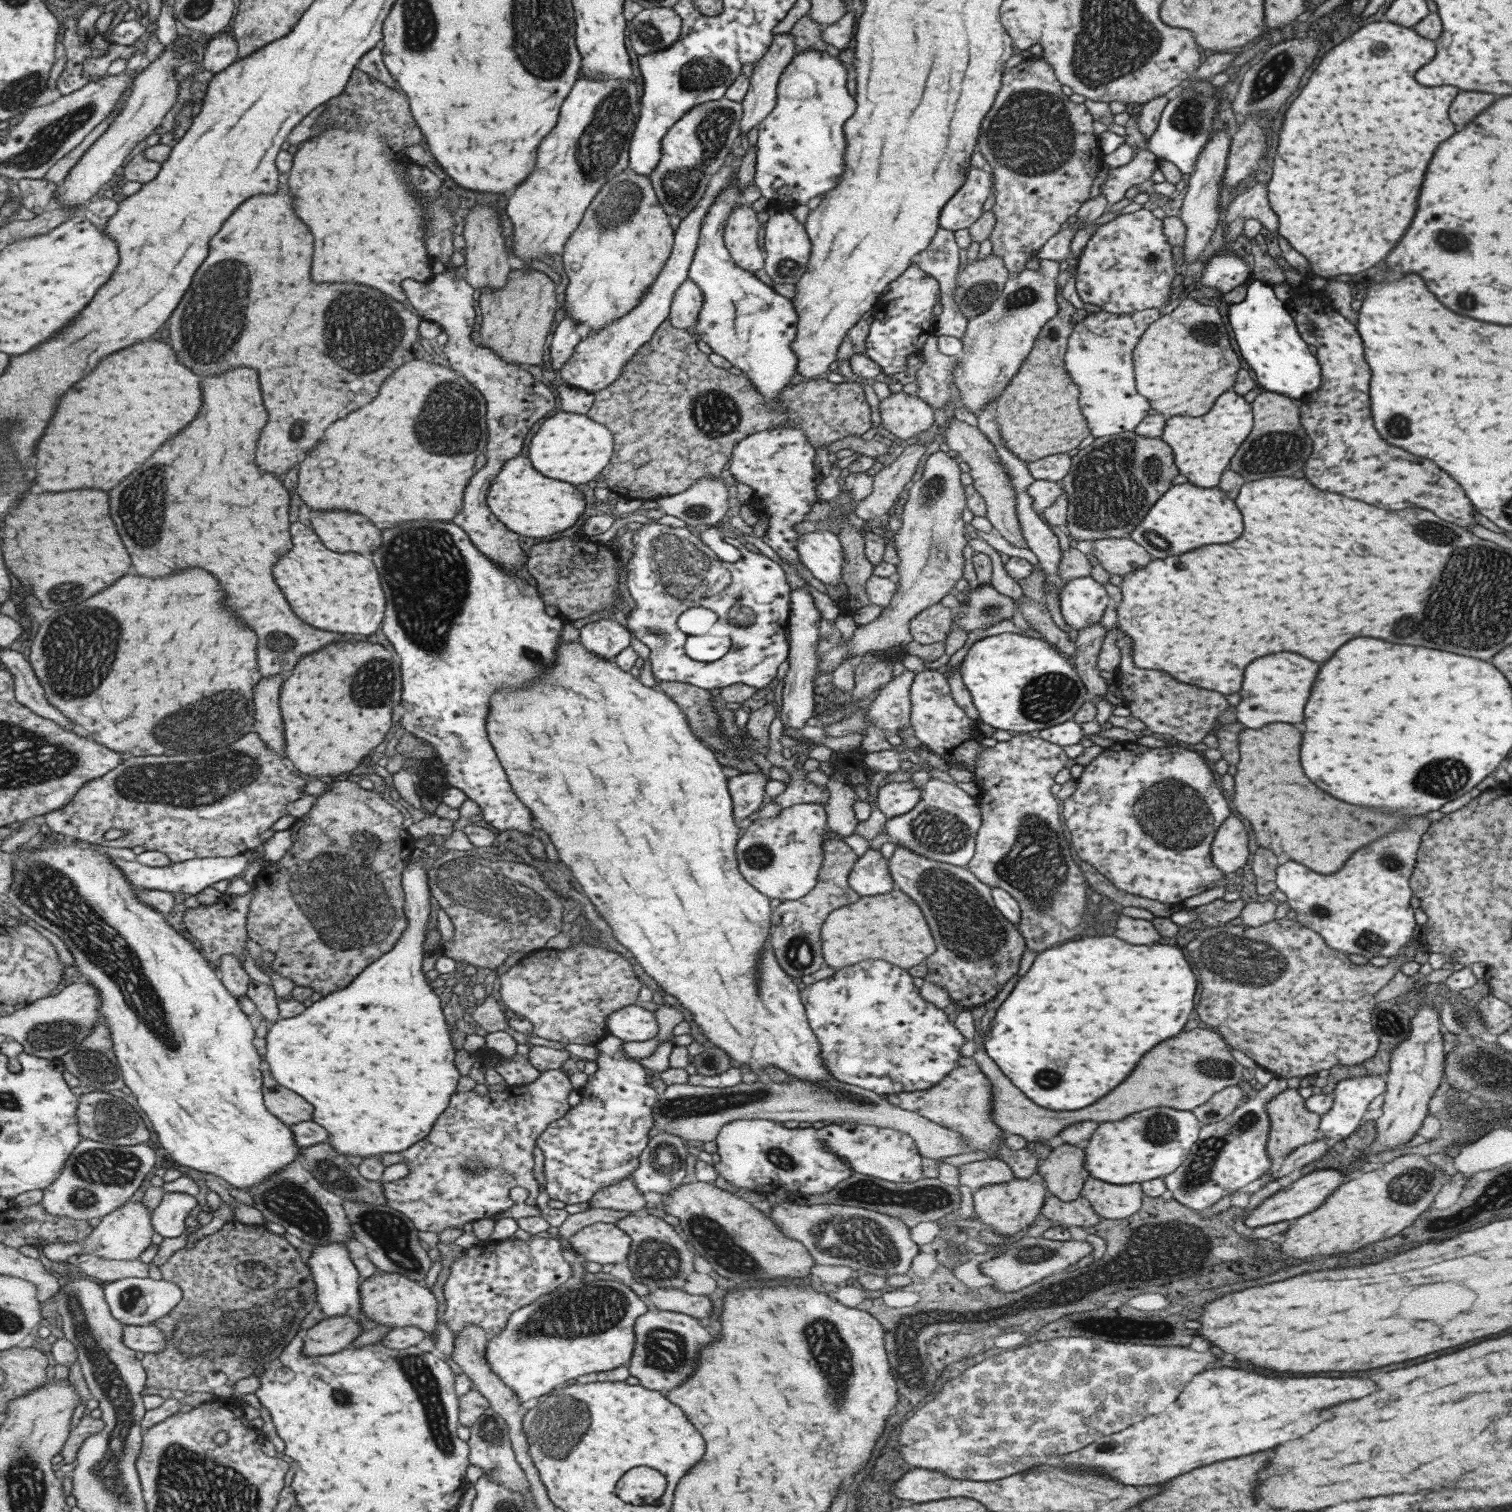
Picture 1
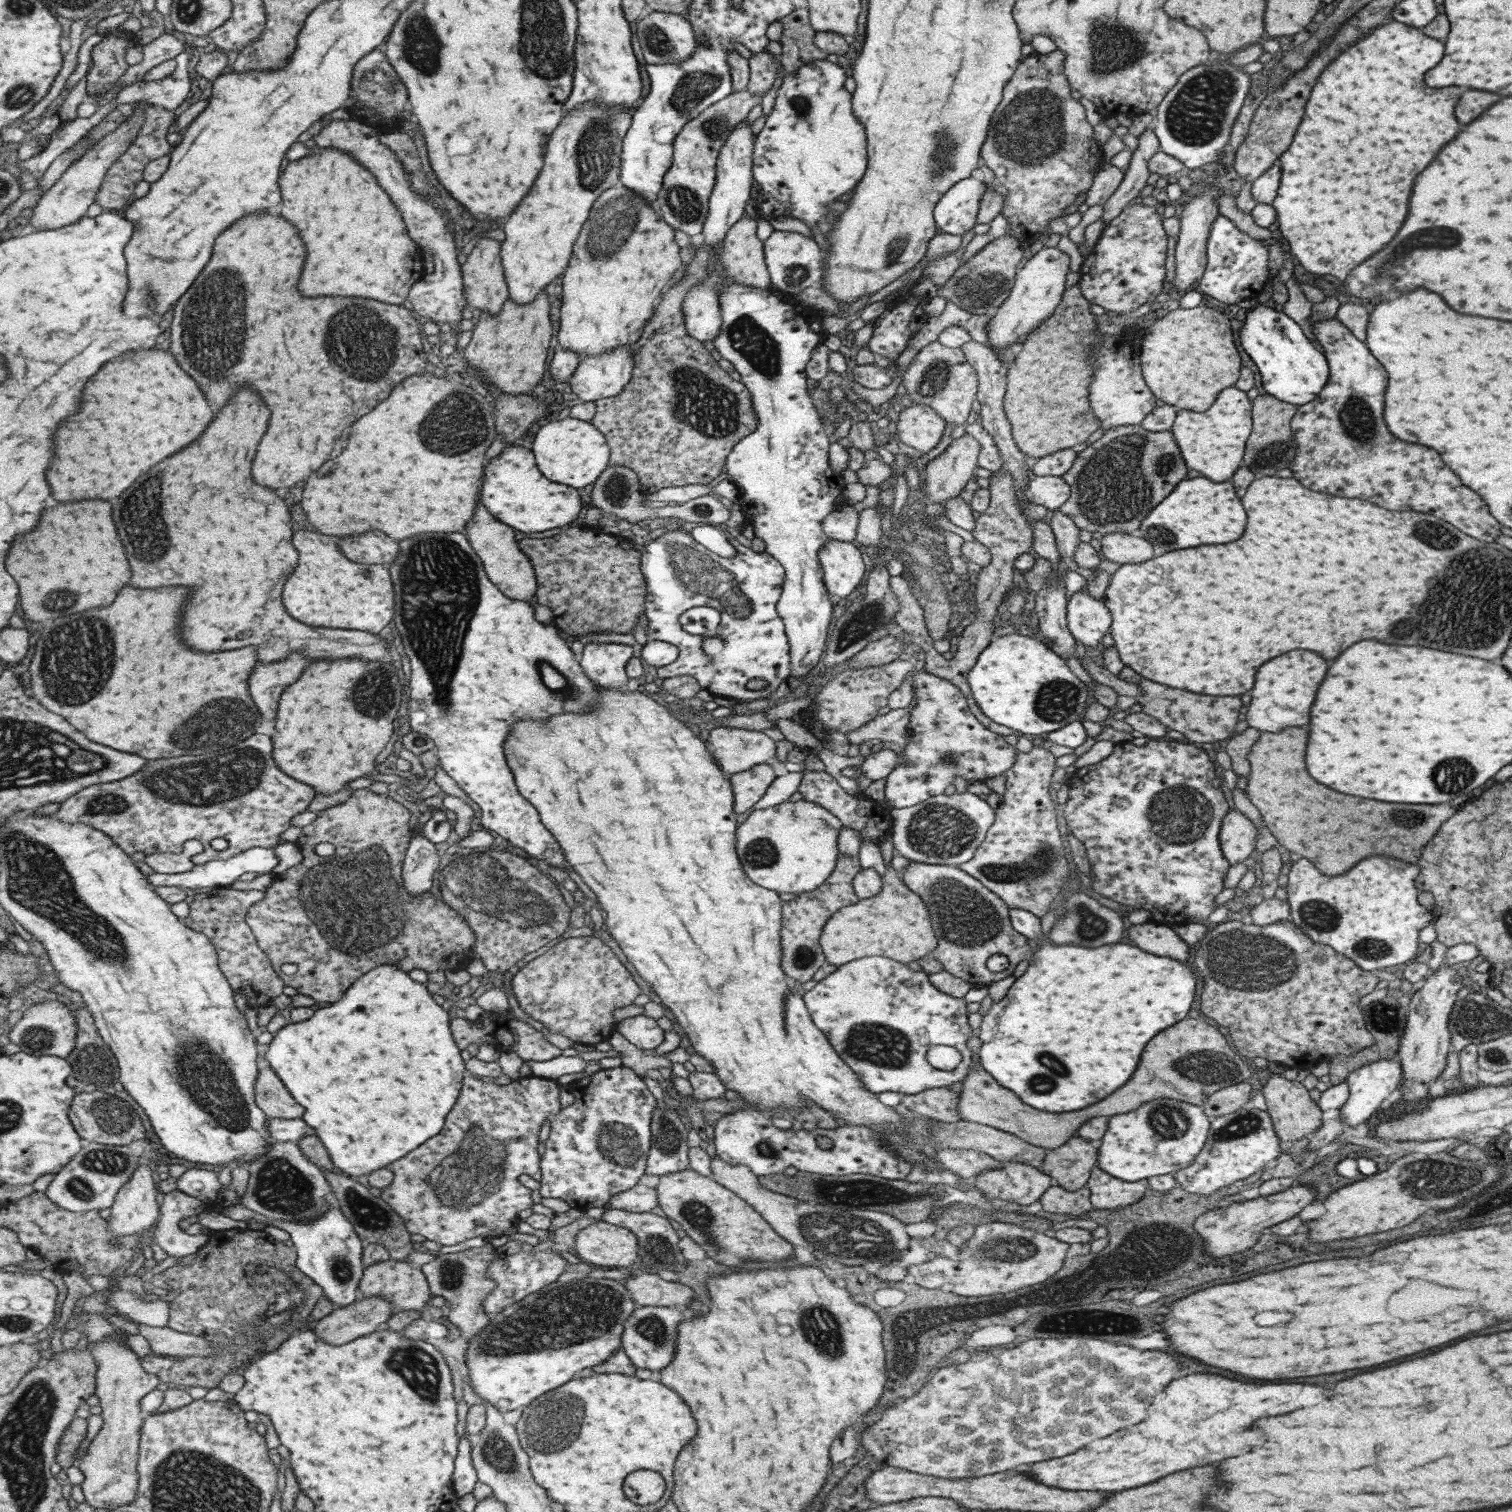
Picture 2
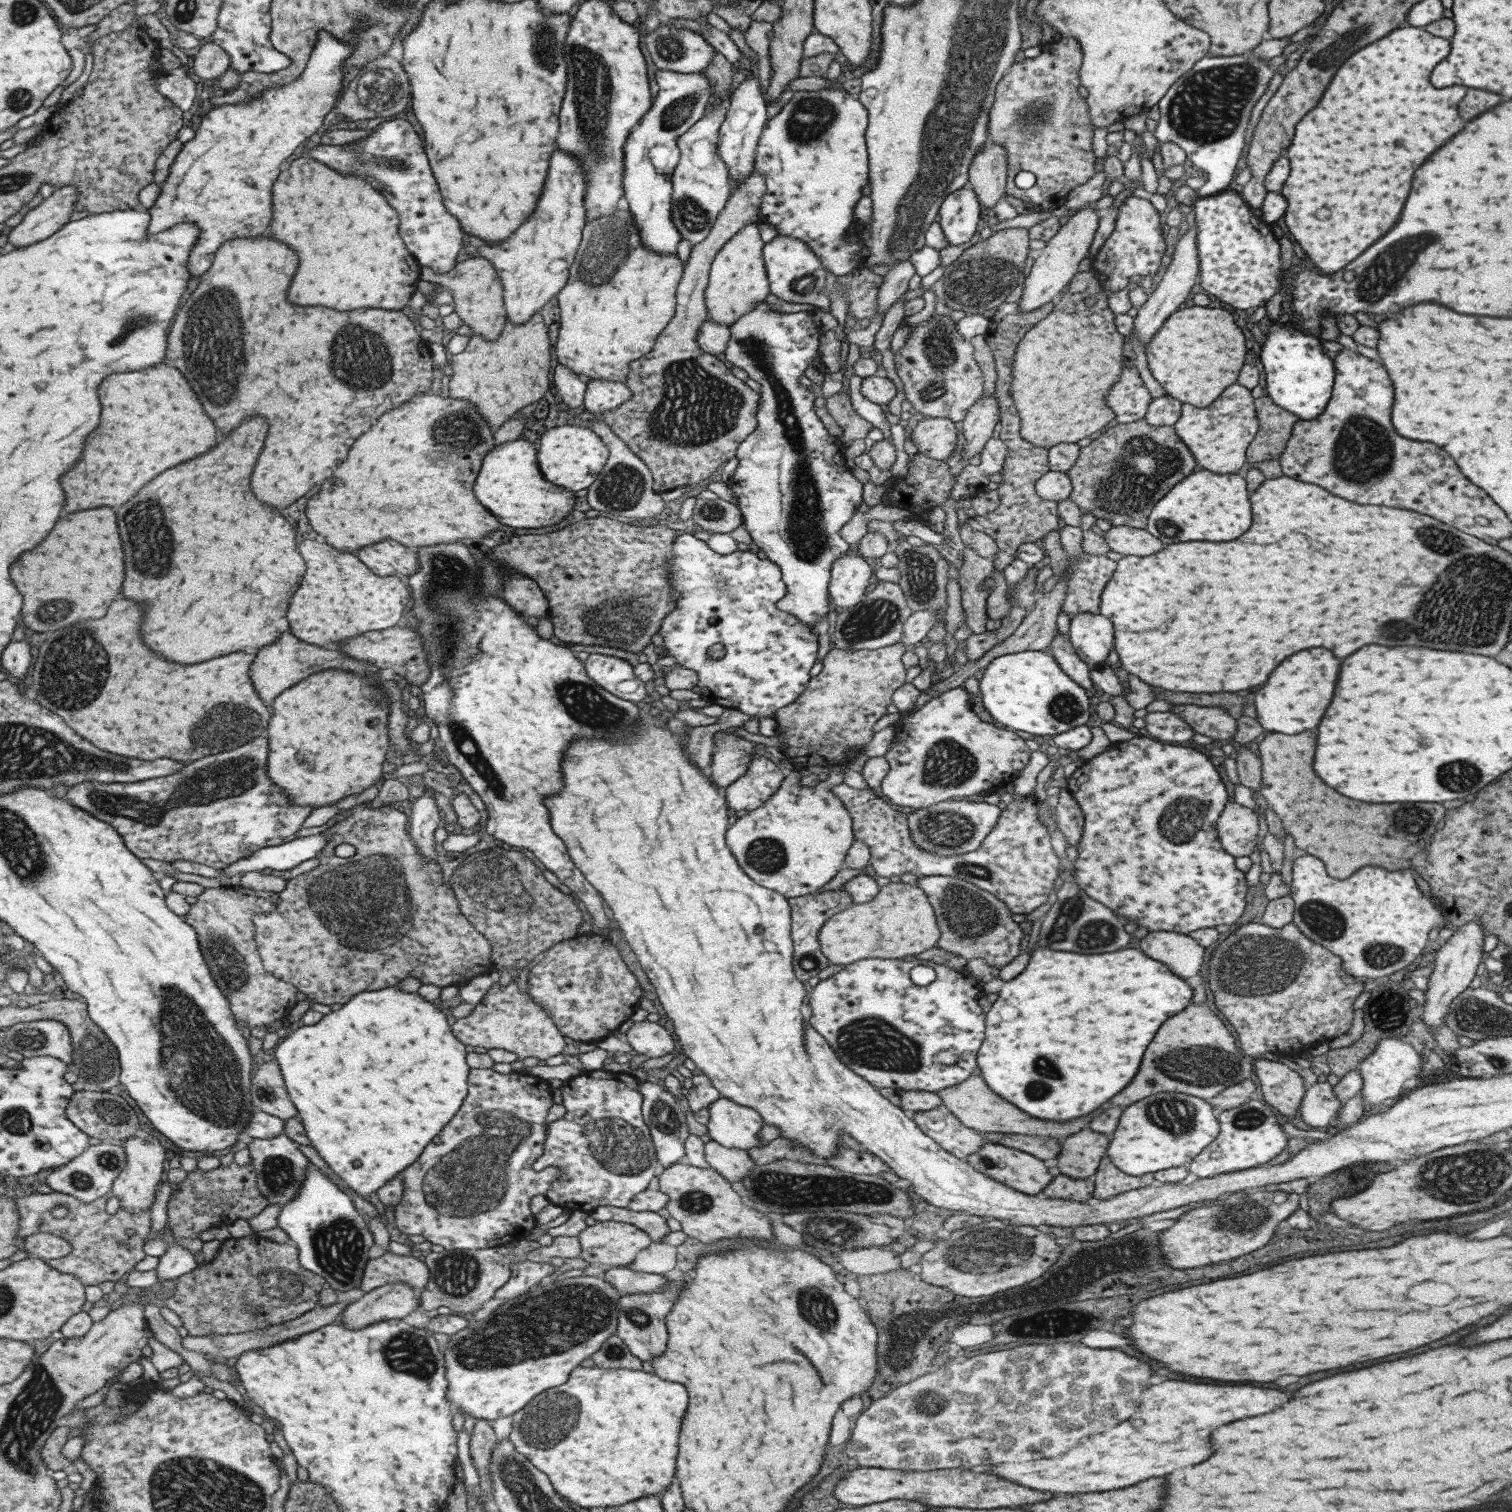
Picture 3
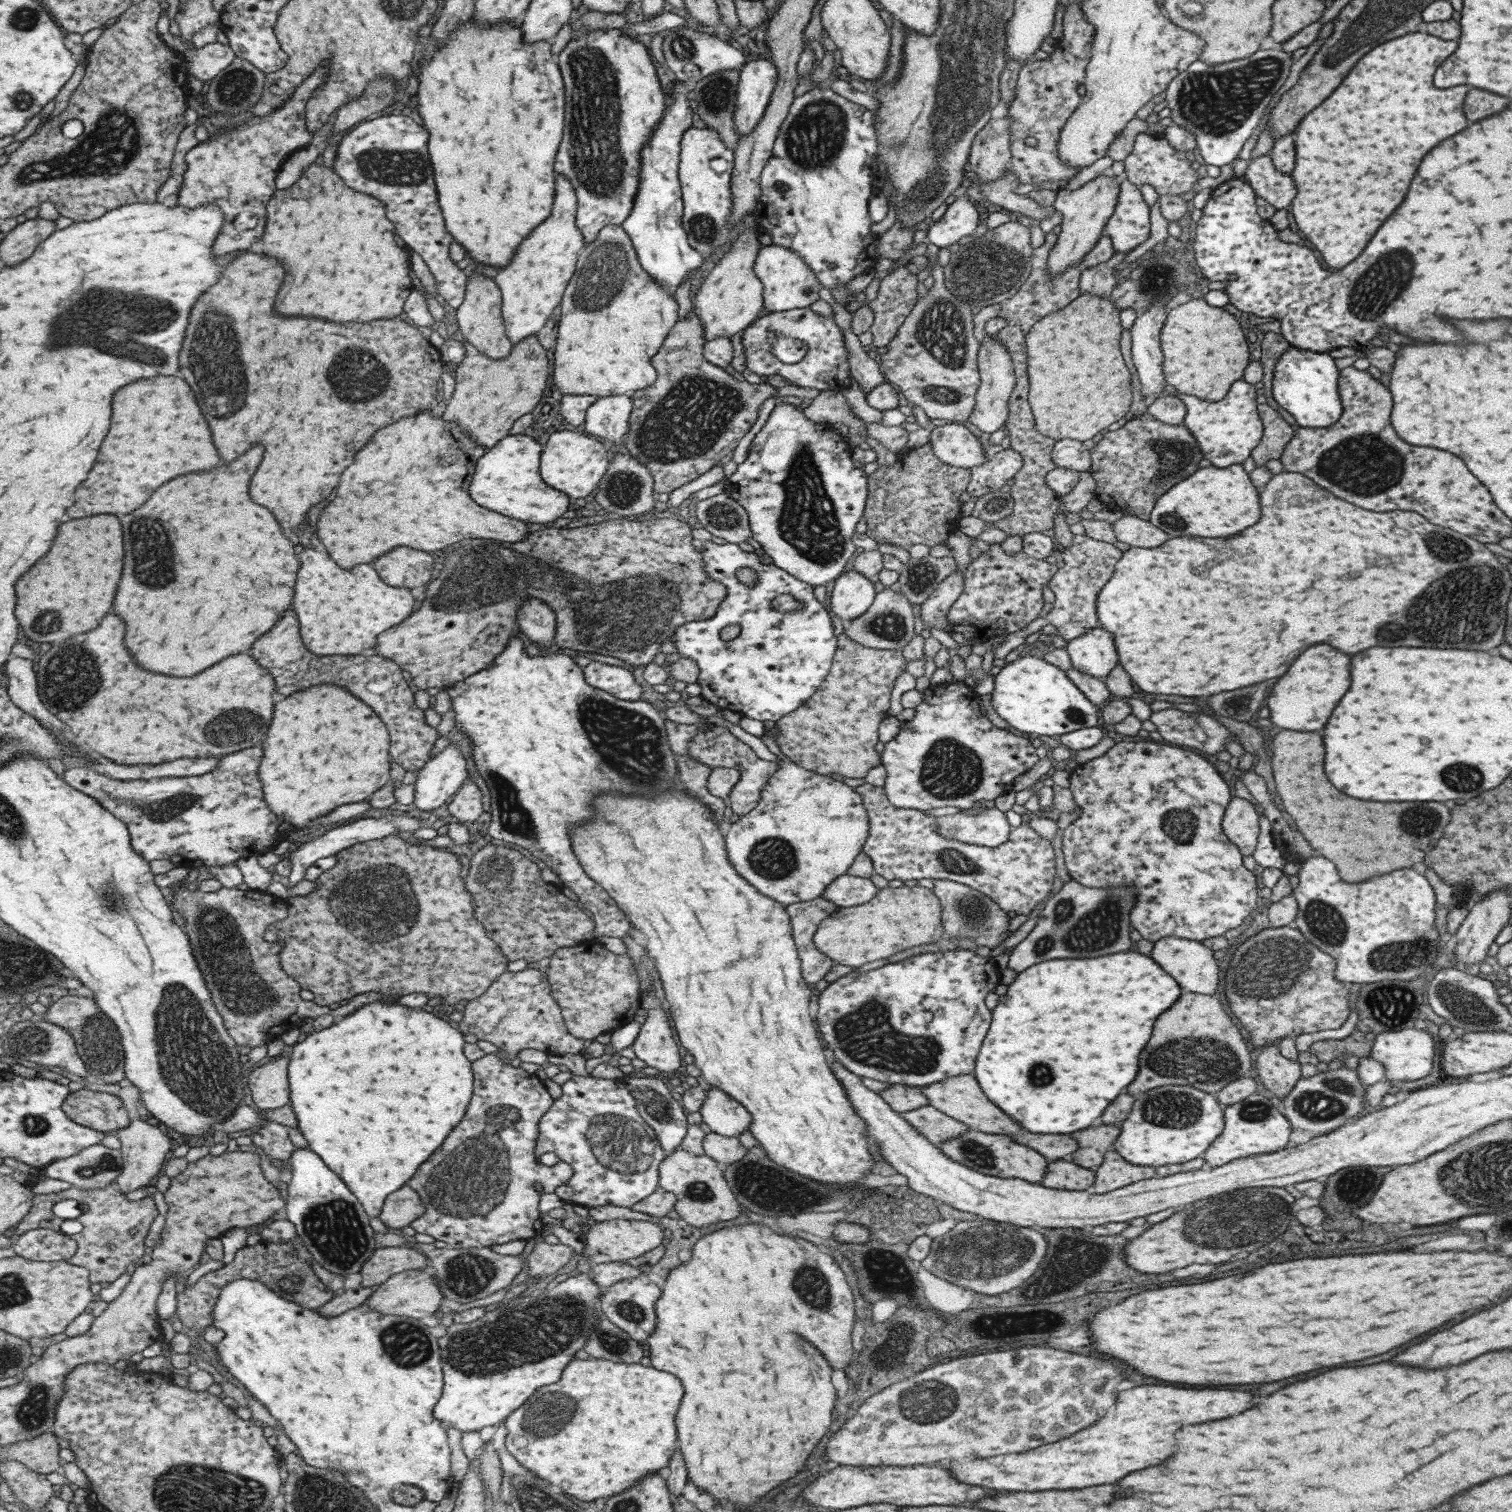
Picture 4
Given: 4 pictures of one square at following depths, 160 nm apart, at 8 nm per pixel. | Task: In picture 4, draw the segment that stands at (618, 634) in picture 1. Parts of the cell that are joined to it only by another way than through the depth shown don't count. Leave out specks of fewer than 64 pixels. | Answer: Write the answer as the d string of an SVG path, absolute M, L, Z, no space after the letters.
M590 660L582 668L584 681L622 701L639 700L643 690L635 682L631 669Z

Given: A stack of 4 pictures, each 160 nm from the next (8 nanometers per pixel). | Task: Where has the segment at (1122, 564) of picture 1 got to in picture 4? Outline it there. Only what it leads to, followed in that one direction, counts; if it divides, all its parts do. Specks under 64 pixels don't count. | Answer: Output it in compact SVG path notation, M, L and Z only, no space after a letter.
M1129 514L1116 519L1112 523L1112 531L1116 540L1137 548L1153 548L1167 540L1167 536L1161 534L1148 520Z

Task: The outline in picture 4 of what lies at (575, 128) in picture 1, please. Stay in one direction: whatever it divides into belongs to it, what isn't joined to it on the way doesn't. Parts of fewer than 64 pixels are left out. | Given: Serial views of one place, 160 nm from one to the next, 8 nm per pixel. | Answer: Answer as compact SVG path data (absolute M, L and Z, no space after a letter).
M559 174L555 178L555 198L551 214L545 220L547 224L535 226L535 230L527 234L525 242L514 248L510 261L492 278L502 298L504 334L513 345L535 336L544 326L553 309L560 304L563 291L575 272L576 256L584 246L584 240L574 224L576 196L573 194L569 182Z

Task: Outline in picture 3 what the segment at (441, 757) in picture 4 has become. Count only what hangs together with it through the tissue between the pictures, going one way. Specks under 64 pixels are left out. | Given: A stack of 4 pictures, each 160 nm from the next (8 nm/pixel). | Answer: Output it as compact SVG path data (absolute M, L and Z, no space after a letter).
M426 789L419 798L411 799L413 804L408 813L407 830L419 855L427 861L435 861L434 833L441 817L432 797L434 791Z

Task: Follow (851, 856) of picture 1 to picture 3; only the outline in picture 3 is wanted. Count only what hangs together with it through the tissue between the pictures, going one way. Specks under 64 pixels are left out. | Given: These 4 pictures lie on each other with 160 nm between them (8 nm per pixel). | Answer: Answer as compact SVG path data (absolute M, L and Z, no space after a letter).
M839 888L836 890L824 891L821 893L809 893L805 896L786 899L790 908L790 937L792 940L792 969L795 978L801 982L817 976L820 970L823 970L830 964L825 960L825 955L821 952L817 933L823 924L831 917L837 914L839 910L845 910L849 904L853 904L850 894Z

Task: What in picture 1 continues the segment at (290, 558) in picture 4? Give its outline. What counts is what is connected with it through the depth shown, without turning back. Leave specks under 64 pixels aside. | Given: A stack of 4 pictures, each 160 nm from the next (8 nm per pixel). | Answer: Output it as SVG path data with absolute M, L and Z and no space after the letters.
M239 366L225 374L205 378L203 414L199 414L199 418L195 418L195 422L191 422L191 426L179 434L179 438L171 438L171 442L167 442L167 446L163 446L163 450L159 450L159 454L147 462L147 466L111 490L111 512L115 524L119 526L119 534L123 534L123 542L127 542L127 550L131 550L137 572L141 576L157 578L193 566L211 570L219 580L223 580L221 586L227 592L229 608L239 612L239 616L255 630L255 634L259 634L258 663L264 677L293 670L307 654L341 641L337 632L315 630L313 626L305 624L291 610L283 588L277 586L273 578L273 564L293 548L293 542L289 530L289 490L275 474L263 472L255 460L257 442L267 422L269 414L263 404L257 370Z

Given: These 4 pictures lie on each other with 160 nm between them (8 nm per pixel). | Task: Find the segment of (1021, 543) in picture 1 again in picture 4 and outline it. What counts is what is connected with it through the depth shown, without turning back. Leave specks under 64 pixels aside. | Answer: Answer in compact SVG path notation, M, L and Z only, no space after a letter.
M927 240L924 244L924 255L933 259L932 289L927 289L927 295L911 307L893 339L885 346L887 352L880 356L878 366L909 404L919 406L929 419L967 421L974 407L974 394L980 386L976 361L978 343L973 338L971 306L946 289L946 273L937 263L939 248Z

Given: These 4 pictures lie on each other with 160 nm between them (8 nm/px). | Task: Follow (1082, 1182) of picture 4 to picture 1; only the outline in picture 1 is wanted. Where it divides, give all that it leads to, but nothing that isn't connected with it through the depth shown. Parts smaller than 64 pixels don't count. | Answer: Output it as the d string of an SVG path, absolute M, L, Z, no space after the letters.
M1050 1195L1044 1199L1040 1213L1054 1224L1059 1222L1080 1227L1095 1226L1101 1219L1082 1196L1071 1202L1063 1202Z

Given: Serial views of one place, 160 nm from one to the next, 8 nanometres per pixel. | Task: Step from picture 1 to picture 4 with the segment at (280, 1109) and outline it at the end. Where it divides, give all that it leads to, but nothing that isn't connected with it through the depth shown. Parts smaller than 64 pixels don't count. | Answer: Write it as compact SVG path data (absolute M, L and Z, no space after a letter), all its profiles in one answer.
M283 1057L256 1068L249 1074L248 1084L252 1100L264 1112L291 1103L289 1064L289 1058Z

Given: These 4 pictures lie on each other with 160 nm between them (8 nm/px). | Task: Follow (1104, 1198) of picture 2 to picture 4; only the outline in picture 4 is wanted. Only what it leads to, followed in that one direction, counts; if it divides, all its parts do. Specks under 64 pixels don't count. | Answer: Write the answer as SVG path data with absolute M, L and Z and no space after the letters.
M1112 1149L1104 1154L1101 1164L1093 1171L1094 1181L1090 1190L1095 1194L1103 1194L1154 1176L1153 1167L1132 1165Z

